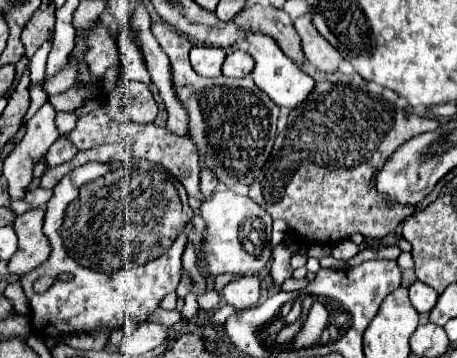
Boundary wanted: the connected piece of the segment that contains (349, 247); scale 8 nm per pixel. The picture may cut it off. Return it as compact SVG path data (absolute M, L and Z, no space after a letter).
M342 240L340 244L336 244L334 248L332 248L332 256L334 258L342 258L342 260L350 260L352 256L356 256L358 254L358 246L352 242L352 240Z

